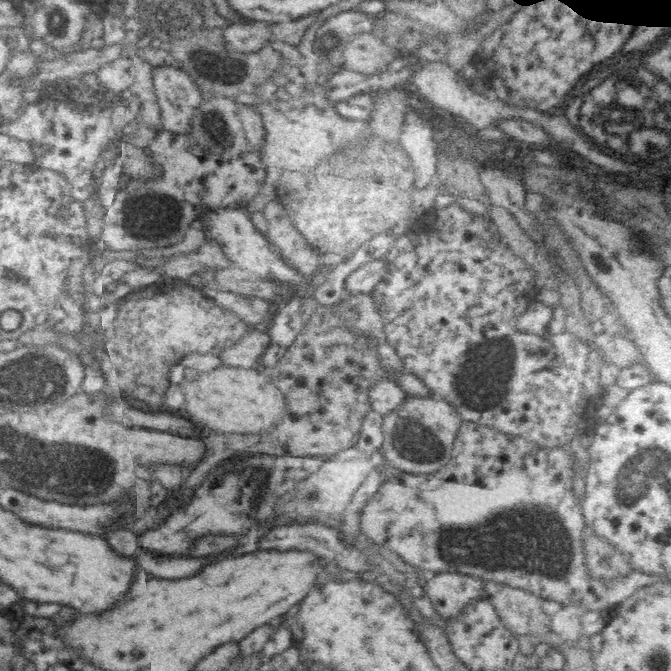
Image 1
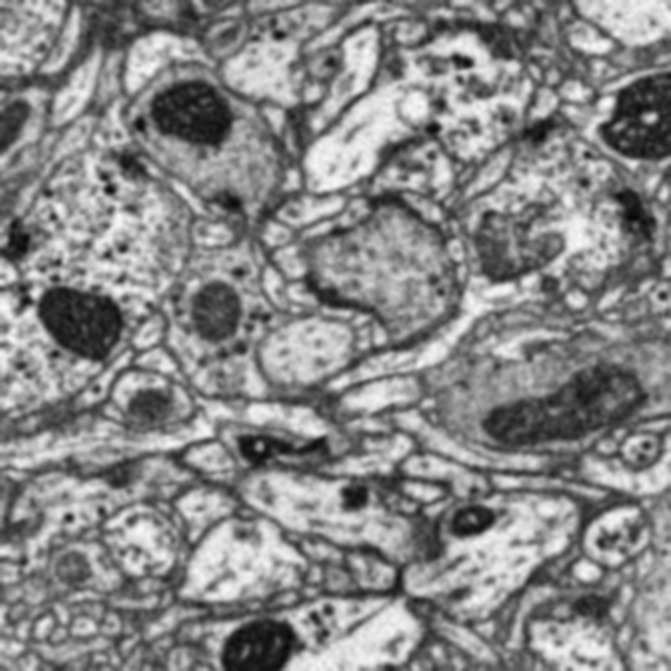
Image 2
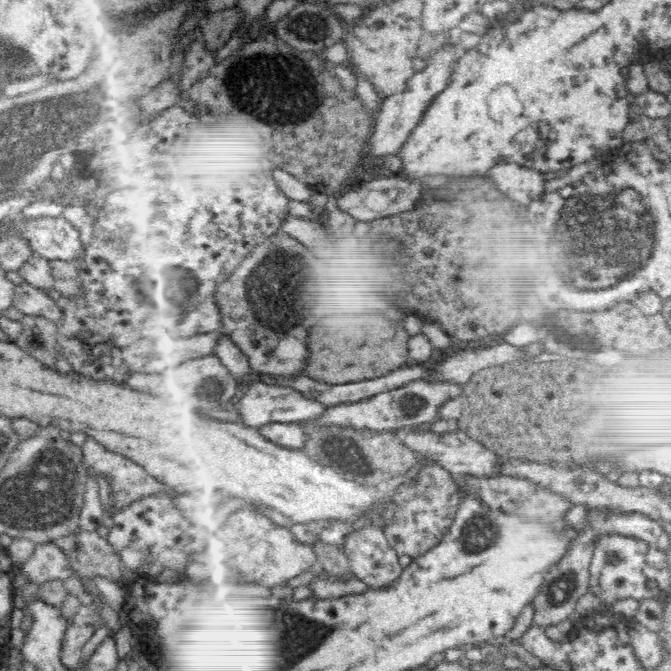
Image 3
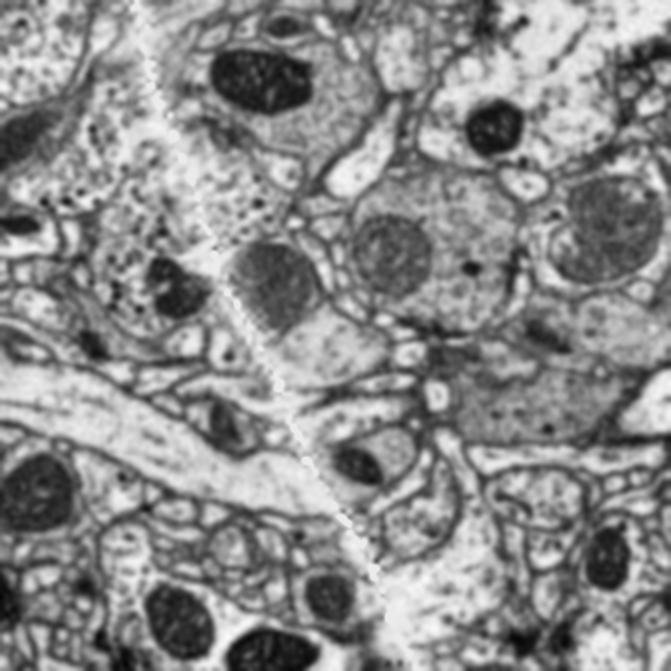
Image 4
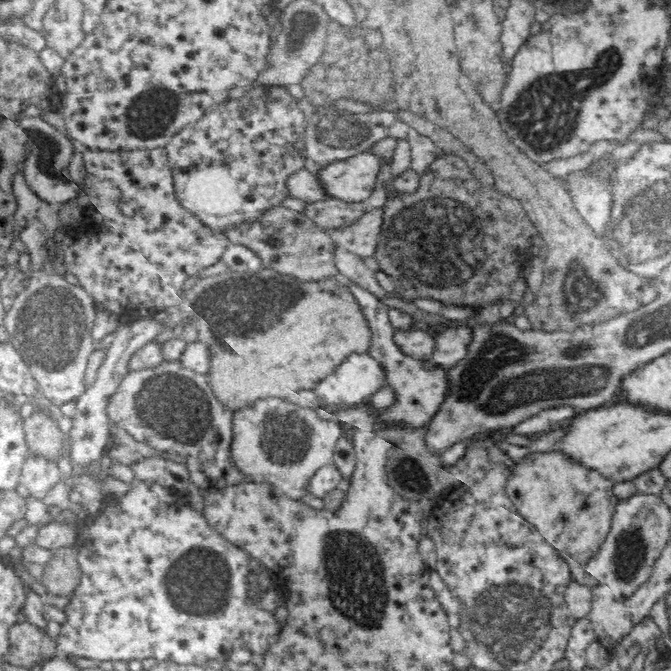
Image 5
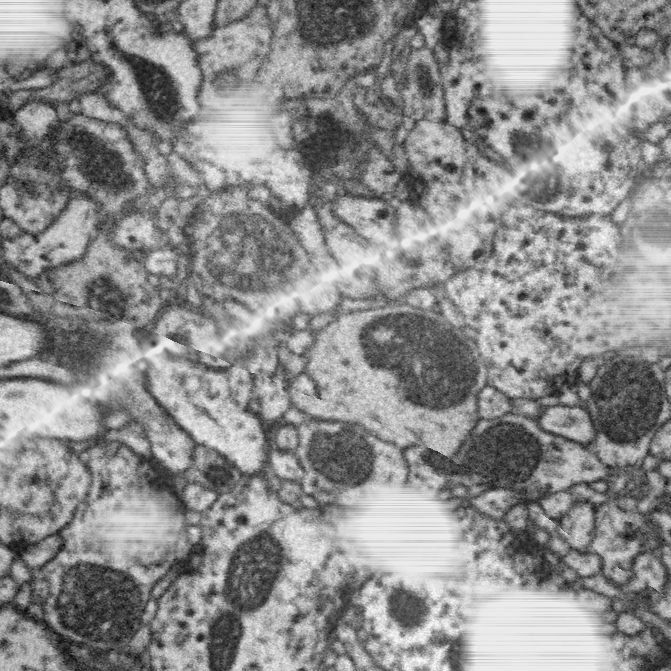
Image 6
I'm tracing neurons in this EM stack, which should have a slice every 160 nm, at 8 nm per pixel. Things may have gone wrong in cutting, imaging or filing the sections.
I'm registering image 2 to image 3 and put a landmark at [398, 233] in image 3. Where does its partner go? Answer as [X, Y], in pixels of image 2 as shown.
[318, 241]

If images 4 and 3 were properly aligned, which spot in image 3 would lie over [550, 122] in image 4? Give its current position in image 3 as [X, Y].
[551, 124]

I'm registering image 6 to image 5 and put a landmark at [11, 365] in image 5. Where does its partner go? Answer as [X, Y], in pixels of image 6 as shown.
[656, 442]

